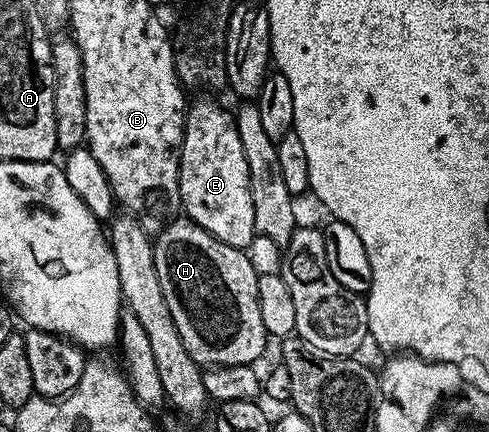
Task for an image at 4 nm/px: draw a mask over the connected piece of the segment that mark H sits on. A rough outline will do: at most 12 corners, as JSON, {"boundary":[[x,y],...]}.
{"boundary":[[185,216],[152,242],[199,366],[268,350],[246,250]]}

